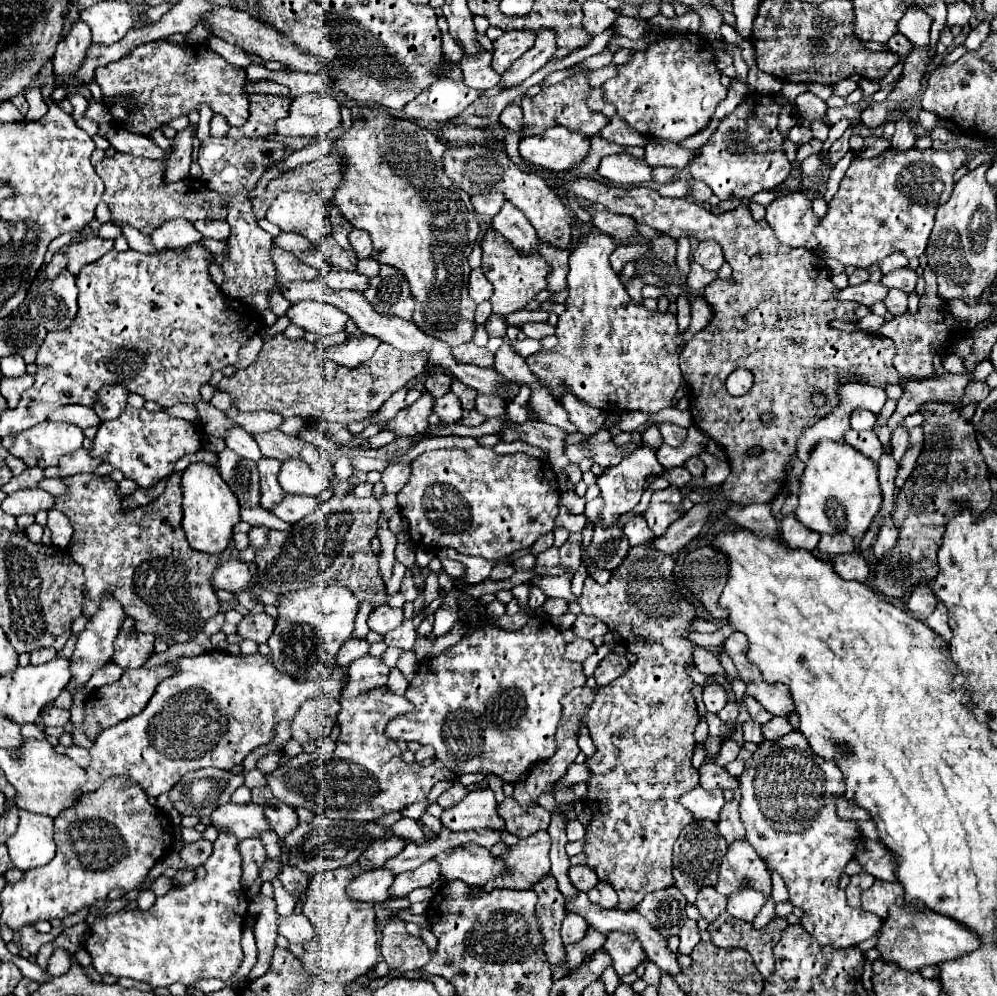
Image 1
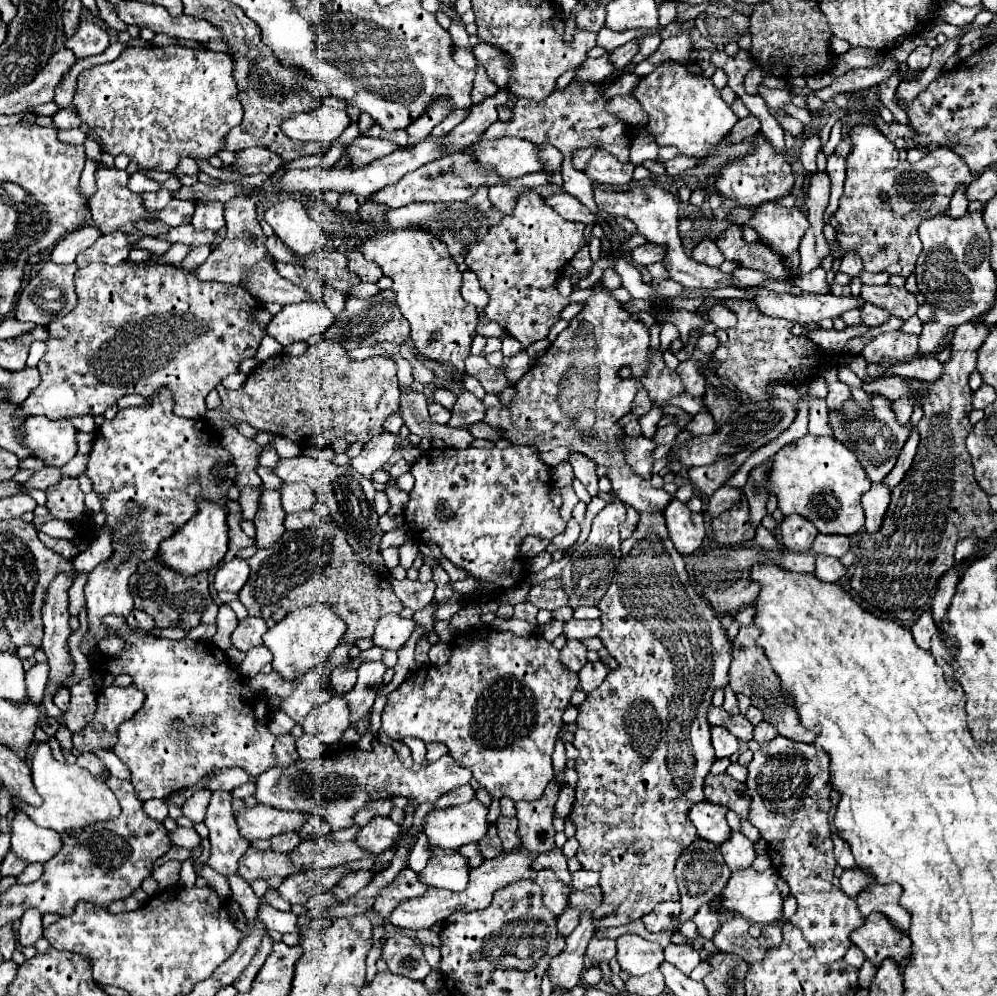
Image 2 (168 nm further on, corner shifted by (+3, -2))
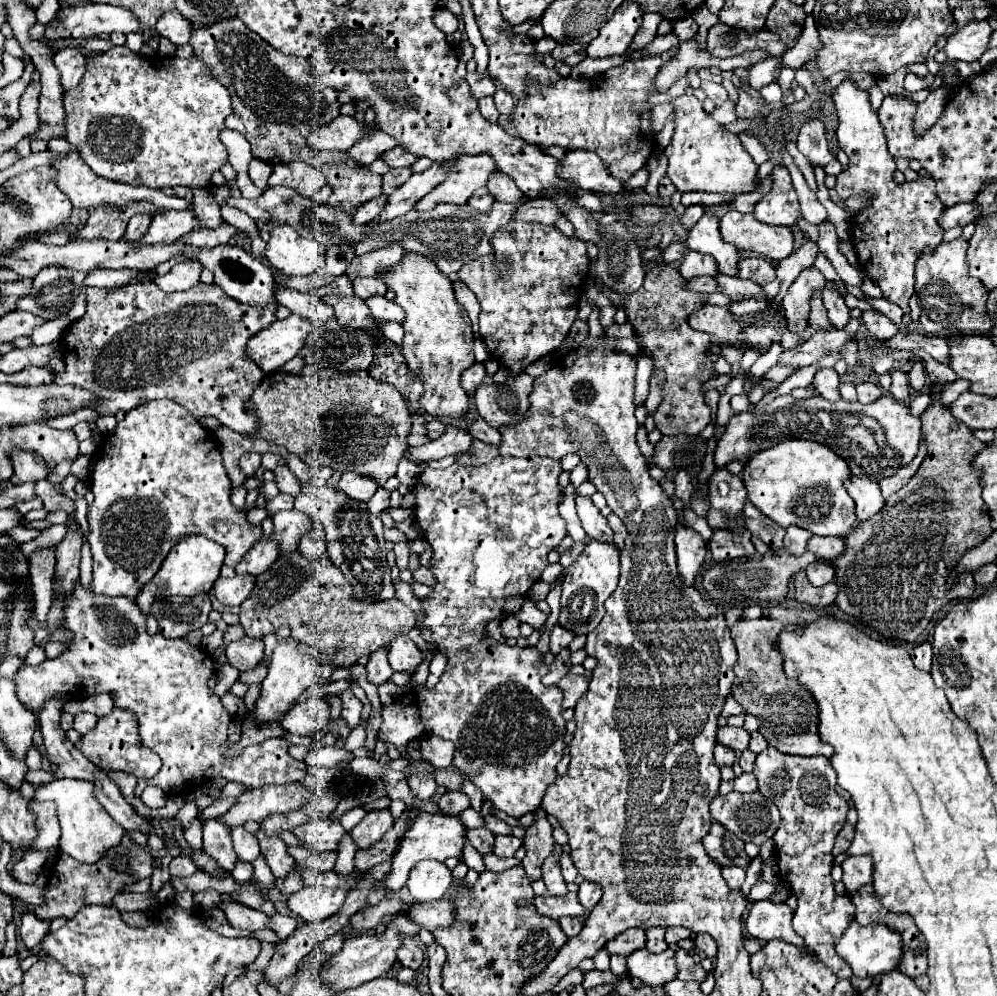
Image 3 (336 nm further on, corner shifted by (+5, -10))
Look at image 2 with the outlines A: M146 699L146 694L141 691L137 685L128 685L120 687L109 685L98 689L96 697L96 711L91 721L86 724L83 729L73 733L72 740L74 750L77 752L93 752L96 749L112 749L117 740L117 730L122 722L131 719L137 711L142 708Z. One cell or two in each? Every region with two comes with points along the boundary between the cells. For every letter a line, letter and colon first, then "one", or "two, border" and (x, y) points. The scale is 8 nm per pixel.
A: one

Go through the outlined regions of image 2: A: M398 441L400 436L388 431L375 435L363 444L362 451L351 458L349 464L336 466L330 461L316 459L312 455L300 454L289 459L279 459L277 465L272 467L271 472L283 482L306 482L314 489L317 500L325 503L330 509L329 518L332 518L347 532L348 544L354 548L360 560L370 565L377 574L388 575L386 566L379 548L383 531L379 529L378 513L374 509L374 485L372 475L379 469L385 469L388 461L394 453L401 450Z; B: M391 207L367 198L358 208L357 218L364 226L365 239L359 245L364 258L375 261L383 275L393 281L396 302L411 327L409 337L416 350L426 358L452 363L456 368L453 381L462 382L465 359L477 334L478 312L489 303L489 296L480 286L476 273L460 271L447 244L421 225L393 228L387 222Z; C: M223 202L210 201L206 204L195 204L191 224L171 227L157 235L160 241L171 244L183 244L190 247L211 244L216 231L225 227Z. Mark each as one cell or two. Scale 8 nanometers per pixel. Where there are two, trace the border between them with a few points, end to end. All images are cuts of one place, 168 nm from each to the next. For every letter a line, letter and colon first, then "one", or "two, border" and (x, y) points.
A: two, border (349, 463), (360, 472), (371, 480)
B: two, border (463, 272), (460, 294), (478, 311)
C: two, border (190, 224), (197, 230), (206, 229), (214, 234)

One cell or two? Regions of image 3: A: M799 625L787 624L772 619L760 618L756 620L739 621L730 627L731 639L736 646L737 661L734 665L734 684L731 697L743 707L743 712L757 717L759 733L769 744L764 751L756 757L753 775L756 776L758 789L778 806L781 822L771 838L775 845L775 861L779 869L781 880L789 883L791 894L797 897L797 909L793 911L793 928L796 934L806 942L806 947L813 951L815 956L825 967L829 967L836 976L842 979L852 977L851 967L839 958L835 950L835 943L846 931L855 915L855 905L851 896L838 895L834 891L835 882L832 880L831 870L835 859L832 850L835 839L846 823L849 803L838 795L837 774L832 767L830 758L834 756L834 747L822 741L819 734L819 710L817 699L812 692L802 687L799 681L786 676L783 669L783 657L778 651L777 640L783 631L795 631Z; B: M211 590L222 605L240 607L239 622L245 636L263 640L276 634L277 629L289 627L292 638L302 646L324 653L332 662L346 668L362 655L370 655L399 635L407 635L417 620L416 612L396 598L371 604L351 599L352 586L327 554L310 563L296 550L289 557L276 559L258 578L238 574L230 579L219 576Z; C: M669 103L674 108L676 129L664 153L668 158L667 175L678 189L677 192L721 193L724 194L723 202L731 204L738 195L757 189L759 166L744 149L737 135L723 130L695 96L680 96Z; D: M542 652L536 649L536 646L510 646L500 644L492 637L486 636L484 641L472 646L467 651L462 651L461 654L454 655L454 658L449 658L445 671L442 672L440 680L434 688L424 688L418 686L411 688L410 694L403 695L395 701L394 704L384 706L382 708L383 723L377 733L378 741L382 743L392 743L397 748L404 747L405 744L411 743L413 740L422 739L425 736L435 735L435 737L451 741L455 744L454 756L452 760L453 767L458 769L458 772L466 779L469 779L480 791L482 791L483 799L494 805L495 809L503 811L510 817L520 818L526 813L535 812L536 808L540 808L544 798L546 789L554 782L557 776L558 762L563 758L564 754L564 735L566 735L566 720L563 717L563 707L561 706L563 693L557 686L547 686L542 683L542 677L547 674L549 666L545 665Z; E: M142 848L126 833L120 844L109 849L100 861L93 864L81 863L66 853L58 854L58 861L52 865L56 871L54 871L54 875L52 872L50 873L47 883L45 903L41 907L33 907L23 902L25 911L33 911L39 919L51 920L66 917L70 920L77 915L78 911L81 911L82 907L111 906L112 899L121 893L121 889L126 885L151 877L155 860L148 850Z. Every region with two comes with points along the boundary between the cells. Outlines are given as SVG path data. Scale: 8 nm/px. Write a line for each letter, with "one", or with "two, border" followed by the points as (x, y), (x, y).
A: two, border (769, 746), (775, 746), (785, 754), (823, 755), (829, 758)
B: two, border (255, 578), (252, 590), (239, 606)
C: one
D: one
E: one

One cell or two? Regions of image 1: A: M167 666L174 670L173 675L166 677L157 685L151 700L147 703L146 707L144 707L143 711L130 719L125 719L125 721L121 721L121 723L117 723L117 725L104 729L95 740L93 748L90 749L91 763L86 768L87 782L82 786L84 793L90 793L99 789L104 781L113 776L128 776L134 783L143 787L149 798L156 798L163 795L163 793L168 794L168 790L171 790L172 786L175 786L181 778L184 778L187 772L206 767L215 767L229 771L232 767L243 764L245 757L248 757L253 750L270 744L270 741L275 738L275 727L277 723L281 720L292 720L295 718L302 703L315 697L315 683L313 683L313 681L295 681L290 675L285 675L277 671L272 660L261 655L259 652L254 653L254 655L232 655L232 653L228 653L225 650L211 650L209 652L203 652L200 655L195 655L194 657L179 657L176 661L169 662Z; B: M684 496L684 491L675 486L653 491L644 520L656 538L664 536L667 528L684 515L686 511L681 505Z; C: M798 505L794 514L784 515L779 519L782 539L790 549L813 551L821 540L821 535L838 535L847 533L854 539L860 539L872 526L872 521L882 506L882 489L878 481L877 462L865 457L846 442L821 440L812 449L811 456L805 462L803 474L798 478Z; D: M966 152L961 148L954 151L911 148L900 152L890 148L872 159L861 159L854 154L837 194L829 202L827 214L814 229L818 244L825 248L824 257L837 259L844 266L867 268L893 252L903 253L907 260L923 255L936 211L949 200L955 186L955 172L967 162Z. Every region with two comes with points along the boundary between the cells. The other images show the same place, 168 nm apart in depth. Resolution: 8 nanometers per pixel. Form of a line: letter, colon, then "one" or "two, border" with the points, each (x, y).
A: one
B: one
C: two, border (794, 514), (802, 524), (821, 534)
D: one

